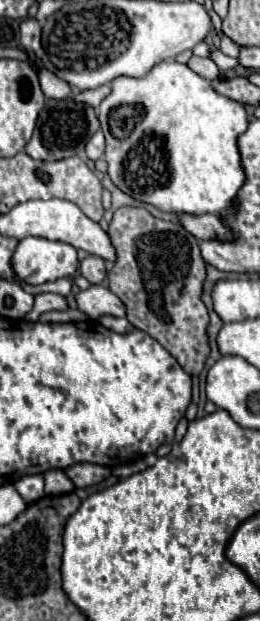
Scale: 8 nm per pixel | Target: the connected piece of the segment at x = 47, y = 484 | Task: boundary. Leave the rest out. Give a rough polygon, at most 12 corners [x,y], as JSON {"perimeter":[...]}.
{"perimeter":[[62,470],[44,474],[46,494],[66,494],[74,486]]}

